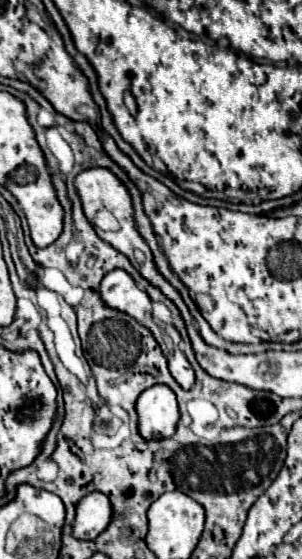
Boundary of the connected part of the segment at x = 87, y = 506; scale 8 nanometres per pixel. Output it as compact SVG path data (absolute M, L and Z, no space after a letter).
M102 492L86 494L76 506L76 518L72 534L78 540L94 540L110 524L112 510L110 502Z

